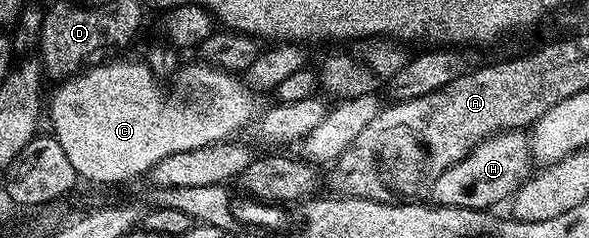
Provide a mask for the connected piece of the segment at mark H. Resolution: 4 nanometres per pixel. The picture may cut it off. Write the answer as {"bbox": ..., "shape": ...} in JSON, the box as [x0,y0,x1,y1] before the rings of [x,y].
{"bbox":[431,130,530,211],"shape":[[[524,130],[502,131],[485,139],[463,161],[448,167],[435,180],[431,199],[438,207],[458,207],[484,211],[493,209],[500,199],[508,200],[530,174],[529,135]]]}

